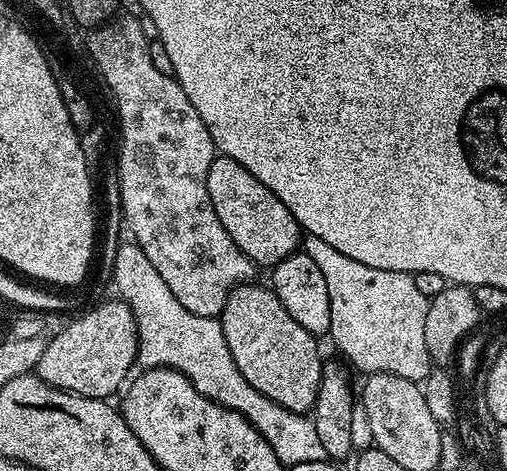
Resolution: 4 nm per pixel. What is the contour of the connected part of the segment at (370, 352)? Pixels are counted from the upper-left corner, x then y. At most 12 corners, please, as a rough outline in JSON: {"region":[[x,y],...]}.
{"region":[[310,234],[328,337],[354,371],[418,384],[429,299]]}

